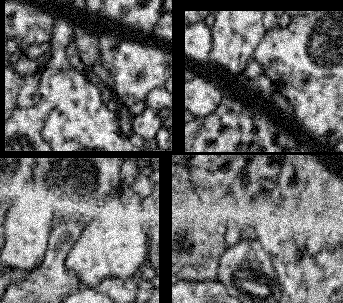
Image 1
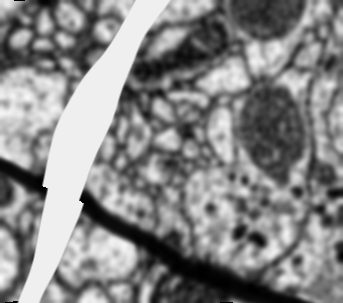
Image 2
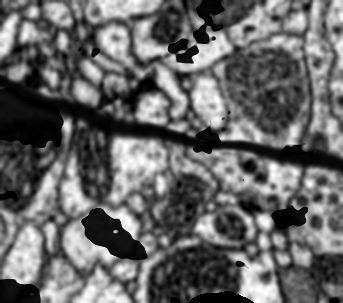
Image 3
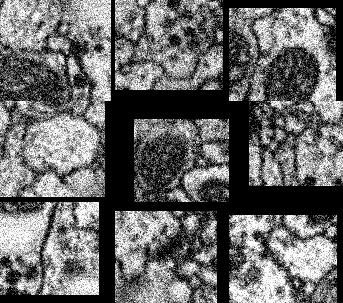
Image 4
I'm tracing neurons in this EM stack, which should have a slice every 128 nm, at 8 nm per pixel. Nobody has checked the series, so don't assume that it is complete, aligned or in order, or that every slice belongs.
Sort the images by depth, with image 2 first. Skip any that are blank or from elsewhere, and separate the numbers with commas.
2, 3, 4, 1

